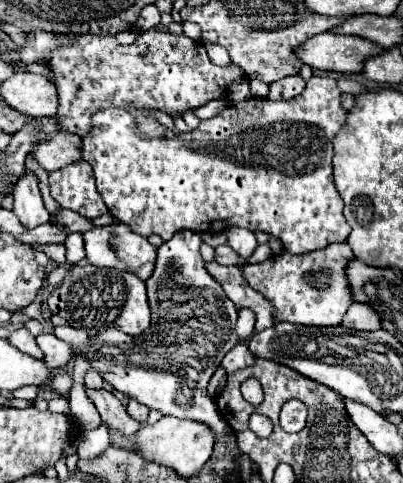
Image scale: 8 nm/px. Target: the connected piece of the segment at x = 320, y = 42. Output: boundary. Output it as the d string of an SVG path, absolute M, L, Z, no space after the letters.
M323 32L303 42L295 50L295 56L311 68L359 72L359 60L363 60L363 56L371 56L371 52L381 52L381 48L363 38Z

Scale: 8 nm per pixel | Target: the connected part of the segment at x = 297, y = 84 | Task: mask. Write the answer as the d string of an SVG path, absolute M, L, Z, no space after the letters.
M285 76L269 86L269 100L291 100L299 96L305 88L305 80L301 76Z

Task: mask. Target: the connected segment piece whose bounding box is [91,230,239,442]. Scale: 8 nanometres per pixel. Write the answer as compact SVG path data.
M181 230L177 232L169 242L163 242L157 250L157 262L151 278L147 284L147 296L151 306L153 322L143 336L127 336L119 330L103 330L97 336L91 338L91 366L99 370L99 374L119 392L139 400L141 404L149 406L151 410L159 410L163 416L175 416L175 418L187 418L201 424L207 424L213 434L215 442L221 442L223 438L231 436L227 428L227 422L219 416L219 408L215 408L215 400L207 392L207 384L221 364L223 356L231 350L231 344L237 344L239 338L235 334L235 320L237 310L235 304L227 298L221 284L205 270L205 262L199 252L201 238L197 232Z

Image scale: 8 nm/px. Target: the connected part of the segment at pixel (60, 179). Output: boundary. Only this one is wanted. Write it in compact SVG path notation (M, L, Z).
M77 160L61 170L49 172L49 188L61 208L79 212L85 218L97 218L109 212L95 188L91 166L85 160Z

